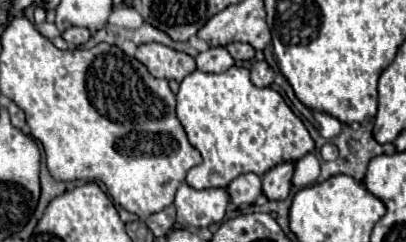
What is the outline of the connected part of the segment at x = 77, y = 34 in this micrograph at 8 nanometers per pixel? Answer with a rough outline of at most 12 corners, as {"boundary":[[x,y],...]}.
{"boundary":[[70,27],[62,39],[72,47],[80,47],[90,39],[86,27]]}

